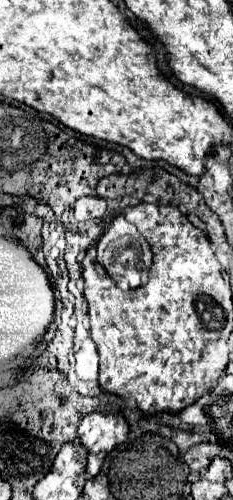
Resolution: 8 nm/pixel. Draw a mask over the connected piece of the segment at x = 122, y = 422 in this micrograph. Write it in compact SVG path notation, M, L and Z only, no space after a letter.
M89 412L81 418L77 434L81 444L87 448L87 472L95 476L101 470L103 458L111 452L117 444L127 440L129 424L121 414L101 414Z

